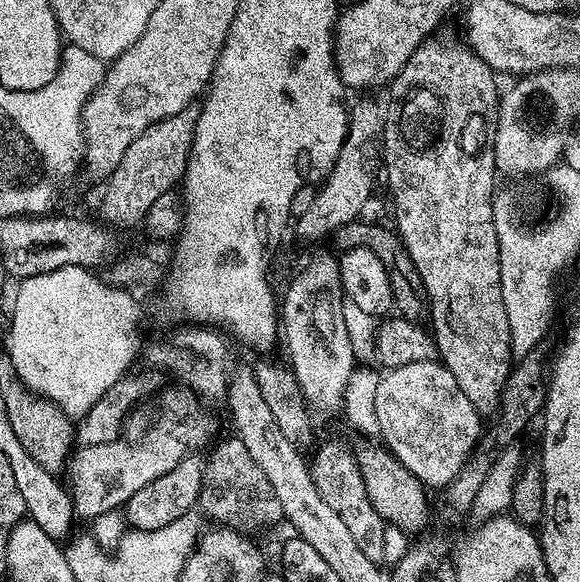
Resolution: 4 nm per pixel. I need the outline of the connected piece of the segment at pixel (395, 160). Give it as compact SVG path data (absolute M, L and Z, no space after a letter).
M426 39L407 59L407 63L397 73L392 81L388 82L389 89L389 110L386 108L383 113L383 159L385 155L385 177L389 180L389 193L393 196L393 205L397 208L397 224L395 230L401 237L402 243L410 253L411 262L418 269L422 277L422 287L424 296L427 298L427 317L433 320L431 332L433 341L437 344L437 357L441 364L447 366L451 375L455 375L455 383L459 383L459 388L463 390L463 395L471 399L471 403L478 407L496 406L501 399L501 392L509 378L509 370L514 364L515 358L512 353L511 335L508 333L507 312L503 305L503 296L500 291L500 245L497 242L496 221L493 218L493 205L495 192L493 193L493 173L495 174L495 162L492 156L472 157L465 150L465 145L461 142L461 136L465 133L465 128L469 125L469 116L476 109L496 110L499 104L499 89L497 93L497 81L495 70L479 55L475 55L473 50L461 45L448 45L445 41L433 41Z

